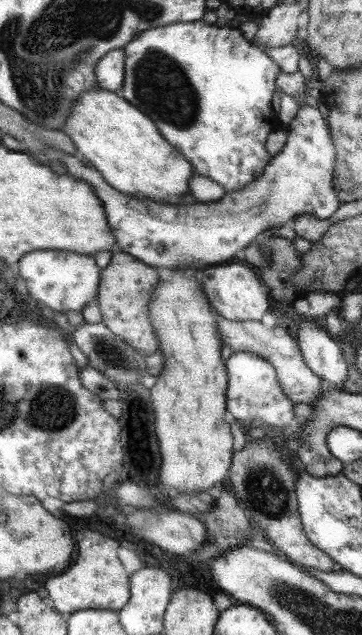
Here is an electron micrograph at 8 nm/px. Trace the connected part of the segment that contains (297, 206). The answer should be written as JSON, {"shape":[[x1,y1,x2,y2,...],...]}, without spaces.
{"shape":[[307,105,299,106,294,118,284,129,286,141,280,151,271,157,267,165,263,167,262,174,239,190,225,192,219,201,209,202,166,204,151,200,138,200,116,191,116,188,108,184,96,168,82,164,78,155,66,155,53,149,44,149,43,153,50,162,61,161,66,167,66,174,91,185,102,203,104,215,107,215,108,227,111,227,112,237,116,239,118,251,134,256,140,263,149,267,160,267,173,271,194,270,229,262,238,249,250,246,267,231,289,232,292,222,300,215,312,215,315,219,326,220,341,205,339,199,336,199,337,193,333,186,337,149,333,144,327,120,322,118,318,108]]}

